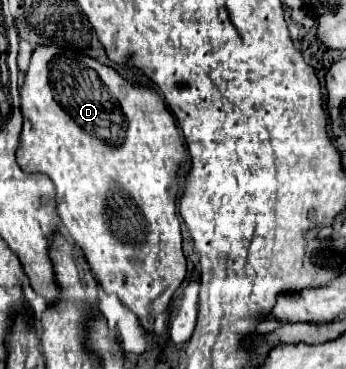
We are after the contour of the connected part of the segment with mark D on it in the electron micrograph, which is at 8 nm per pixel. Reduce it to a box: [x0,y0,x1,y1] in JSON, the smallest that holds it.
[16,45,188,333]

